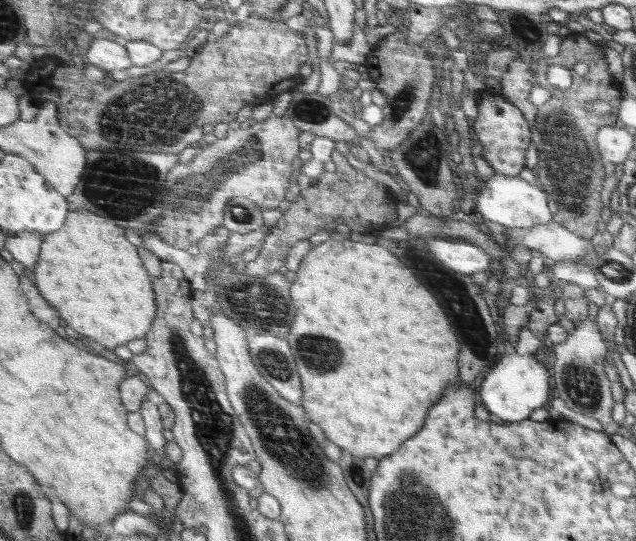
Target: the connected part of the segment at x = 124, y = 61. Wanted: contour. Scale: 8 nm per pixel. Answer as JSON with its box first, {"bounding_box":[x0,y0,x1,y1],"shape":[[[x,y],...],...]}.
{"bounding_box":[80,40,133,73],"shape":[[[93,40],[93,44],[87,44],[80,60],[107,73],[125,70],[133,65],[129,53],[121,46],[121,41],[113,42],[113,40]]]}

